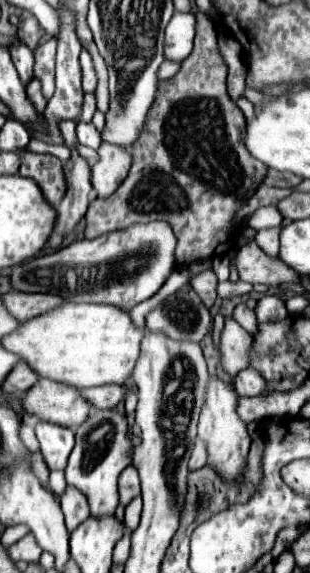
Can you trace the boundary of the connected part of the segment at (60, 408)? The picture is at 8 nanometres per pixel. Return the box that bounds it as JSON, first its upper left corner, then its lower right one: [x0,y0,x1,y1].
[23,378,93,428]

